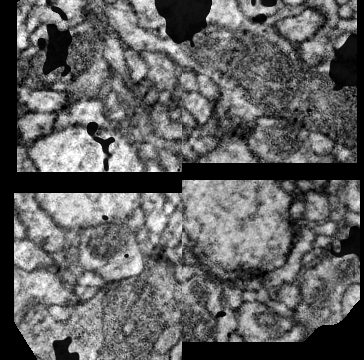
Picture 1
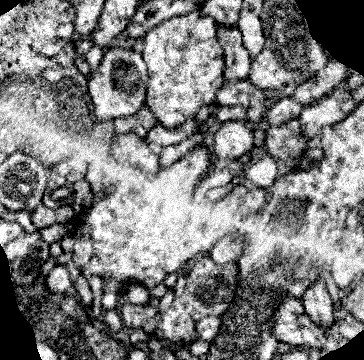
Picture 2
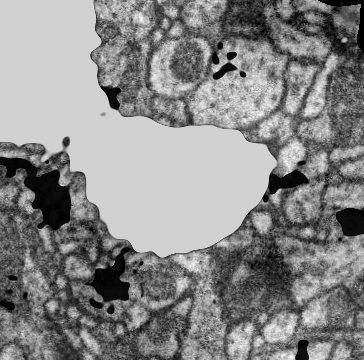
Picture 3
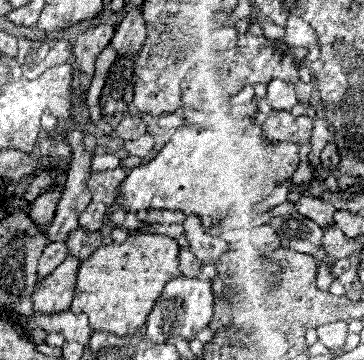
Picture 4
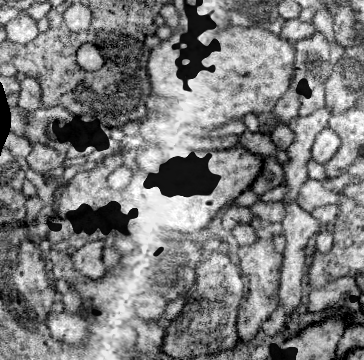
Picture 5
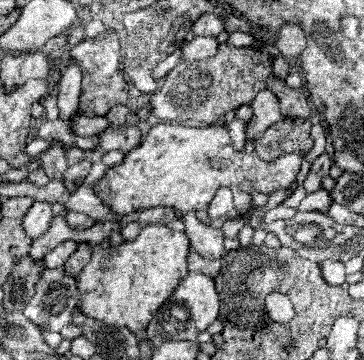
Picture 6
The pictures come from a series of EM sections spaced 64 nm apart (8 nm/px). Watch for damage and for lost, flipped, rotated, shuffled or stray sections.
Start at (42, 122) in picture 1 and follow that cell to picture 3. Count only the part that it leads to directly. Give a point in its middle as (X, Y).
(289, 38)

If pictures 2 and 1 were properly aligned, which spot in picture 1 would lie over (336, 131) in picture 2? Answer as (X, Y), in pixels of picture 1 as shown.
(145, 12)

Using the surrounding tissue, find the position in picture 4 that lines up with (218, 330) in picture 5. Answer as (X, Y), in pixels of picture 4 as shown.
(158, 31)

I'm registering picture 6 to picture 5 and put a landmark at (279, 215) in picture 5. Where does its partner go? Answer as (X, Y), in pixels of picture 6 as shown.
(86, 141)

